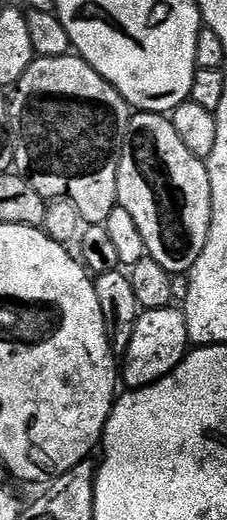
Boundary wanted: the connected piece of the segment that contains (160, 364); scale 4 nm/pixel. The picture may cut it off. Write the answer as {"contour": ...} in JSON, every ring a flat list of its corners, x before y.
{"contour":[[171,304,155,310,142,310,136,320,136,328,132,332,132,340,128,344,124,361,120,366,120,374,130,390,139,390,141,386,150,386,160,381,185,360,192,343,188,336,185,309]]}

